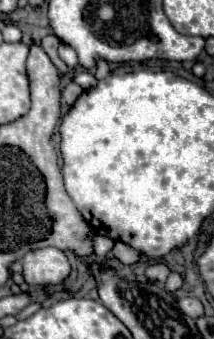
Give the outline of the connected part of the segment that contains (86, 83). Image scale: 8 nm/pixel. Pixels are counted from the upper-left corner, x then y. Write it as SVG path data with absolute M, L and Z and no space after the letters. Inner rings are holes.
M82 71L82 73L76 73L74 75L74 81L82 87L82 89L92 89L98 85L98 79L90 73L90 71Z

